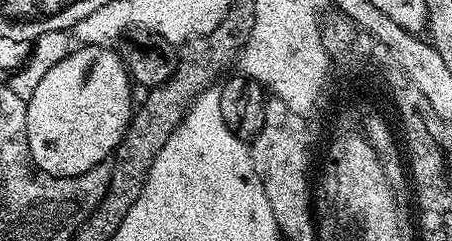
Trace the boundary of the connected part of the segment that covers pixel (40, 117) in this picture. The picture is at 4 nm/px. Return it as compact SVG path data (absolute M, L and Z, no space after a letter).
M90 44L77 46L70 56L57 60L37 80L33 93L27 96L27 142L31 158L47 174L52 176L78 176L91 166L106 163L117 151L119 142L133 119L135 100L132 96L134 85L129 79L125 61L113 53L109 46Z

